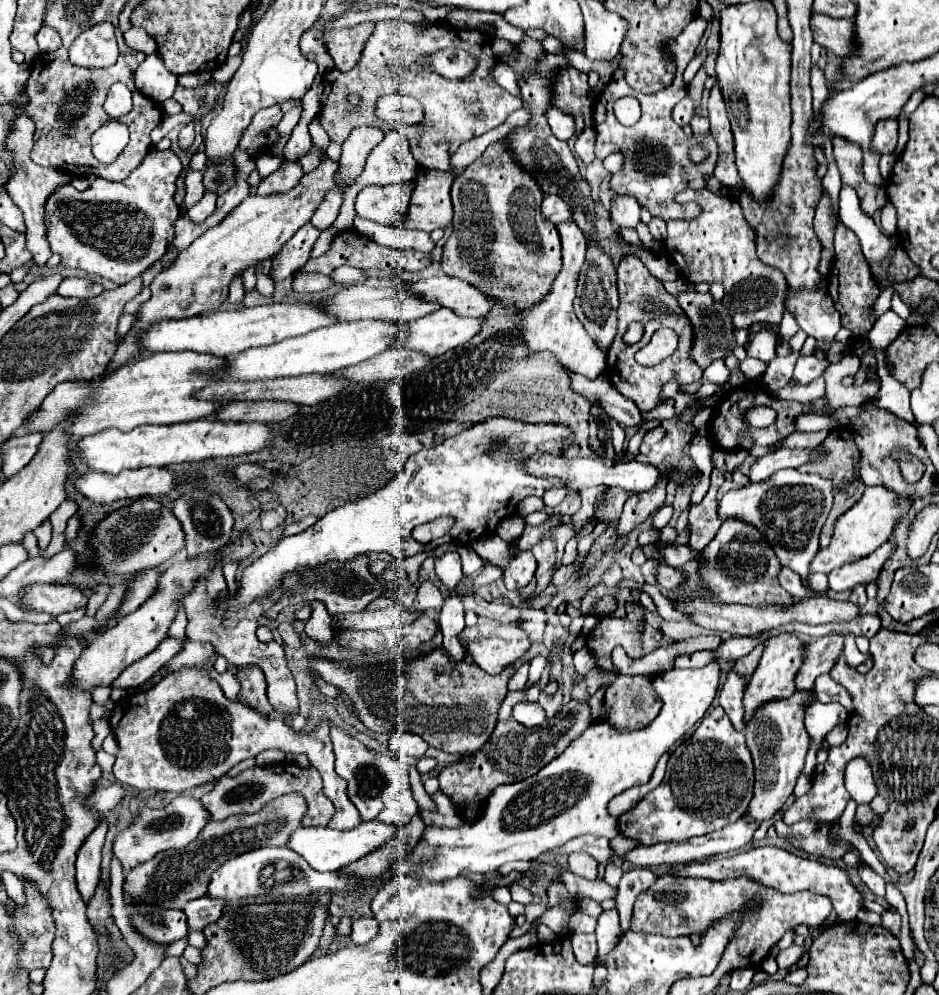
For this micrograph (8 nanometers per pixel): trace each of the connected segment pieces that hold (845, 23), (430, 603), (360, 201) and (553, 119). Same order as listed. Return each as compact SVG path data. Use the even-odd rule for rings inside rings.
M812 15L814 41L836 55L846 57L854 49L854 17L852 19L832 19L828 15Z
M422 583L410 611L420 613L420 609L422 611L424 609L440 609L440 605L444 605L444 601L446 601L446 597L440 593L438 587L434 587L432 583Z
M408 183L364 187L356 197L356 213L380 225L400 227L406 217L406 207L410 203L412 189L414 187Z
M550 107L546 111L546 119L548 119L548 125L552 127L552 133L562 139L562 141L568 141L572 135L574 135L574 117L566 115L566 113L560 113L558 109Z

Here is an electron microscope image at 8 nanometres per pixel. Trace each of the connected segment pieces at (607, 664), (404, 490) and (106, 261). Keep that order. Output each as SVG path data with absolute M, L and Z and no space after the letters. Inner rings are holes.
M634 605L628 609L624 619L602 619L592 635L586 639L586 645L596 653L598 665L604 667L606 671L612 671L612 661L610 653L616 645L622 645L624 651L638 659L642 657L642 647L640 647L640 623L644 621L644 609L640 605Z
M488 417L482 423L474 423L472 427L458 433L456 437L448 437L444 443L440 443L432 449L422 449L422 451L414 453L406 461L404 469L386 487L378 489L378 493L372 493L370 497L362 497L358 501L350 501L350 505L342 505L342 507L326 513L304 533L280 539L280 543L274 549L270 549L260 559L256 559L250 567L246 567L238 595L234 599L228 597L222 603L222 607L224 609L244 607L244 605L252 603L256 597L260 597L262 593L276 589L280 585L280 579L284 573L296 571L306 565L314 567L314 565L320 565L326 561L346 561L346 559L352 559L354 555L370 555L370 553L380 553L380 551L386 551L396 559L408 559L418 553L428 553L446 541L472 543L480 537L492 535L502 519L514 515L514 511L522 499L526 499L530 495L544 497L544 491L548 491L552 487L564 487L562 481L558 485L554 485L542 477L534 477L534 475L526 473L524 459L534 455L536 451L538 453L554 453L556 457L564 457L564 453L572 445L572 439L574 439L574 435L572 435L570 427L554 425L554 423L522 423L522 421L508 419L508 417ZM444 515L456 517L456 523L454 523L452 531L448 533L448 537L432 541L428 545L422 545L412 539L412 529L416 525L434 521L436 517L444 517Z
M152 151L124 181L96 179L86 191L76 191L72 185L62 185L46 201L46 227L52 253L62 257L62 267L84 271L86 275L106 277L118 285L124 285L146 271L158 261L174 239L174 221L180 211L174 203L176 179L182 169L180 157L174 151Z

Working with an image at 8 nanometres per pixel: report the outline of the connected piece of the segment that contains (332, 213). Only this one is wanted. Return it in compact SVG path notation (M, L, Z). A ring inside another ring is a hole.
M340 189L330 191L330 193L326 195L326 199L322 201L322 205L316 209L316 213L312 215L310 223L312 223L314 227L318 227L320 231L326 229L326 227L330 227L330 225L336 221L336 217L338 217L338 211L340 211L340 205L342 205L342 195L344 195L344 193L342 193Z

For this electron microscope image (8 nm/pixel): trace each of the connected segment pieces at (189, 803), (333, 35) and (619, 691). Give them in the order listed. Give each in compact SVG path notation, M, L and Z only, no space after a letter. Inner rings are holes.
M178 795L168 805L160 807L160 809L142 807L136 821L128 829L118 833L112 851L120 859L124 871L130 871L136 865L152 859L160 851L186 847L188 843L192 843L198 837L198 833L206 827L206 823L210 819L212 819L210 813L206 813L206 809L202 809L202 803L198 799L194 799L190 795Z
M366 21L366 23L358 23L354 27L324 33L324 41L334 59L335 68L348 71L358 63L364 43L368 41L368 37L374 31L374 25L376 23Z
M618 675L604 695L606 719L618 729L646 727L662 709L660 699L650 689L650 677Z

